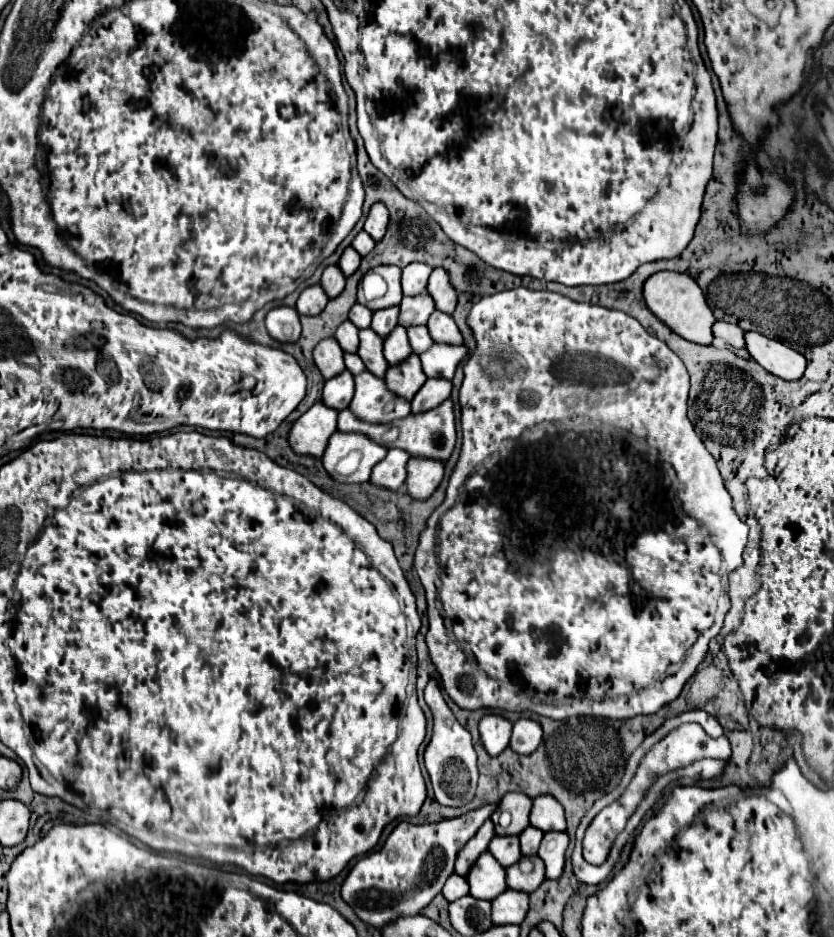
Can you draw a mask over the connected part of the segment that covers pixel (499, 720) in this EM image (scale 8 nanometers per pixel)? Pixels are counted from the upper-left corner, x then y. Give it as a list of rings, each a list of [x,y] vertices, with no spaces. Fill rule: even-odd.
[[[488,713],[480,719],[480,737],[486,751],[490,751],[492,757],[500,755],[508,747],[510,735],[512,735],[512,723],[506,717]]]

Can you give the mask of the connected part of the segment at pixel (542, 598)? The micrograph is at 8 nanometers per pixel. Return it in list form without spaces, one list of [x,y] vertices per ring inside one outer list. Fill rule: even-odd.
[[[518,287],[518,289],[510,289],[510,291],[502,291],[502,293],[496,293],[496,295],[490,295],[490,297],[482,297],[474,307],[472,307],[472,311],[470,311],[470,315],[468,315],[468,325],[472,327],[472,331],[474,331],[474,337],[476,337],[476,349],[472,351],[472,355],[470,355],[470,359],[466,361],[466,365],[464,365],[464,383],[462,383],[462,389],[460,389],[460,407],[462,407],[462,435],[464,435],[464,443],[462,443],[462,451],[460,451],[460,459],[458,459],[458,465],[456,465],[456,469],[454,469],[454,473],[452,473],[452,477],[450,477],[450,483],[446,488],[445,499],[430,515],[430,519],[428,519],[428,527],[426,527],[426,533],[422,531],[422,537],[420,537],[420,545],[418,545],[418,549],[416,549],[416,557],[414,557],[414,567],[416,567],[416,571],[418,571],[418,577],[420,577],[420,581],[422,581],[422,585],[424,585],[424,589],[426,589],[426,599],[428,599],[428,621],[430,621],[430,629],[428,629],[428,633],[426,633],[426,643],[428,643],[428,651],[430,651],[430,659],[432,659],[432,663],[436,665],[436,669],[438,669],[438,673],[440,673],[440,677],[442,677],[442,685],[444,685],[444,691],[452,697],[452,701],[458,705],[458,707],[462,707],[462,709],[480,709],[480,707],[492,707],[492,709],[506,709],[506,711],[534,711],[534,713],[538,713],[538,715],[546,715],[546,717],[552,717],[552,719],[566,719],[566,717],[572,717],[572,715],[596,715],[596,717],[608,717],[608,719],[630,719],[630,717],[634,717],[634,715],[650,715],[650,713],[656,713],[660,707],[664,707],[666,703],[670,703],[670,701],[674,701],[678,695],[680,695],[680,691],[682,691],[682,687],[684,687],[684,683],[688,681],[688,677],[696,671],[696,667],[698,667],[698,663],[704,659],[704,655],[706,655],[706,651],[708,651],[708,643],[720,633],[720,629],[722,629],[722,623],[724,623],[724,615],[728,613],[728,609],[730,609],[730,599],[728,599],[728,573],[726,571],[722,571],[722,555],[720,555],[720,551],[718,549],[722,549],[722,553],[726,551],[726,547],[728,545],[736,545],[738,547],[738,543],[742,543],[744,541],[744,545],[746,545],[746,537],[748,537],[748,527],[736,517],[736,513],[732,511],[732,499],[730,499],[730,495],[728,495],[728,491],[724,489],[724,483],[722,483],[722,477],[720,477],[720,471],[718,471],[718,467],[716,467],[716,461],[714,461],[714,457],[710,455],[710,451],[706,449],[706,445],[702,443],[702,439],[696,435],[696,431],[694,431],[694,427],[692,427],[692,423],[688,421],[688,417],[686,417],[686,399],[688,399],[688,387],[690,387],[690,381],[688,381],[688,373],[686,373],[686,367],[684,367],[684,363],[680,361],[680,357],[674,353],[674,351],[670,351],[668,349],[668,345],[666,343],[662,343],[660,339],[656,339],[656,337],[652,337],[634,317],[630,317],[630,315],[626,315],[626,313],[622,313],[622,311],[616,311],[616,309],[606,309],[606,307],[600,307],[600,305],[590,305],[590,303],[578,303],[578,301],[572,301],[572,299],[568,299],[568,297],[564,297],[564,295],[560,295],[560,293],[552,293],[552,291],[532,291],[532,289],[526,289],[526,287]],[[676,475],[678,475],[678,479],[680,479],[680,483],[682,483],[682,489],[678,491],[678,479],[676,479]],[[576,525],[588,525],[588,527],[582,527],[582,529],[596,529],[596,531],[582,531],[580,535],[576,533]],[[490,567],[494,567],[494,571],[496,571],[496,575],[490,575]],[[438,595],[440,595],[440,601],[442,601],[442,605],[444,605],[444,611],[446,611],[446,617],[450,619],[450,623],[452,623],[452,635],[448,635],[448,629],[446,629],[446,617],[442,617],[442,613],[440,613],[440,609],[438,609],[438,605],[436,605],[436,601],[438,601]],[[616,647],[628,647],[628,657],[620,657],[620,655],[616,655]]]

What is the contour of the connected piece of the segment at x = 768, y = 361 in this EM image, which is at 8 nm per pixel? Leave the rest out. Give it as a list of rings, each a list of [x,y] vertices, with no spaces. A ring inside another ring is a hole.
[[[754,331],[744,333],[744,341],[746,341],[746,351],[750,353],[750,357],[768,373],[784,381],[794,381],[802,377],[806,369],[806,359],[798,351],[790,349],[786,343],[768,339]]]

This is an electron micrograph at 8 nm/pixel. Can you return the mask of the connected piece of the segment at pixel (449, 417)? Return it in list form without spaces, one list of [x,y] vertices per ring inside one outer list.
[[[446,399],[444,403],[440,403],[438,407],[434,407],[430,411],[408,415],[406,419],[398,419],[398,427],[400,427],[400,437],[390,447],[400,447],[400,449],[408,451],[412,457],[420,455],[420,457],[432,457],[432,459],[446,461],[450,457],[450,453],[454,451],[456,421],[454,421],[452,399]]]

